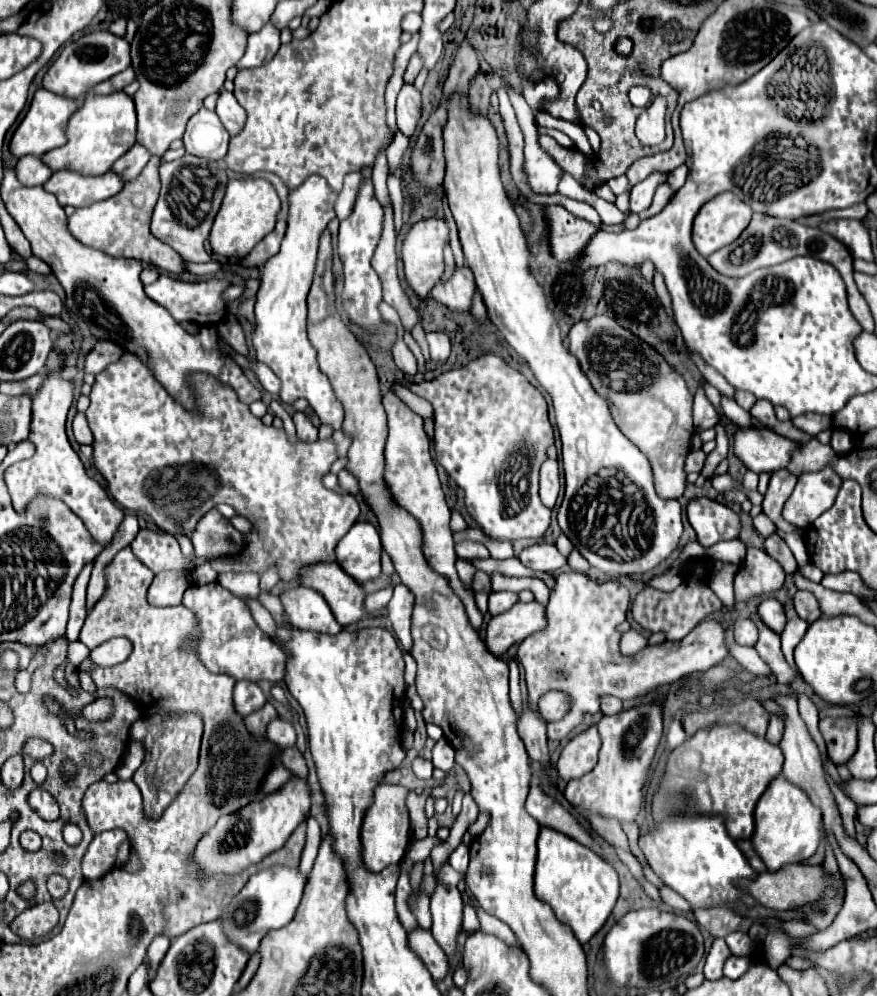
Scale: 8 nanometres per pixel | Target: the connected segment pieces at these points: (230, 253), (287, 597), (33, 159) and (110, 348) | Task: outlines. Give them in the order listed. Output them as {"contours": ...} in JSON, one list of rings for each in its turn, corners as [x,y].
{"contours":[[[[251,178],[231,180],[227,184],[221,210],[217,212],[209,234],[209,244],[213,252],[227,258],[245,258],[253,250],[253,246],[275,228],[279,208],[281,208],[279,196],[267,180],[251,180]]],[[[289,588],[281,592],[281,604],[289,616],[289,622],[301,630],[313,630],[319,634],[339,634],[337,624],[329,604],[319,592],[311,588]]],[[[25,156],[25,158],[17,160],[15,174],[17,174],[17,180],[23,186],[33,188],[33,186],[43,186],[53,172],[51,172],[49,166],[45,166],[41,162],[41,158],[37,158],[37,156]]],[[[99,340],[95,344],[95,348],[89,352],[87,360],[85,360],[85,372],[89,374],[99,374],[101,370],[105,370],[111,362],[117,362],[123,356],[125,350],[121,350],[121,346],[117,346],[115,342],[105,342]]]]}

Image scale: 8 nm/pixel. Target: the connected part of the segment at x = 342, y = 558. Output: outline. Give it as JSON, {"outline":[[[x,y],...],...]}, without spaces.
{"outline":[[[355,522],[335,546],[335,558],[355,582],[369,582],[381,574],[381,540],[371,522]]]}

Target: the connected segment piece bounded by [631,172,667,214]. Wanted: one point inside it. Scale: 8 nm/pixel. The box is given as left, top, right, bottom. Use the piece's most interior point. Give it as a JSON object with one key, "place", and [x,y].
{"place":[641,194]}

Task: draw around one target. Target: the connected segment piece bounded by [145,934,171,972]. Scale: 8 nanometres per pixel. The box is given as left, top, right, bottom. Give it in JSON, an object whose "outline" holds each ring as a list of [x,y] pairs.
{"outline":[[[159,934],[159,936],[155,936],[155,940],[151,942],[151,946],[149,946],[149,950],[147,950],[147,958],[145,958],[145,962],[149,962],[149,966],[151,966],[151,970],[155,972],[157,970],[157,966],[161,964],[161,960],[163,960],[163,956],[167,954],[167,950],[169,950],[169,938],[167,936],[163,936],[163,934]]]}

